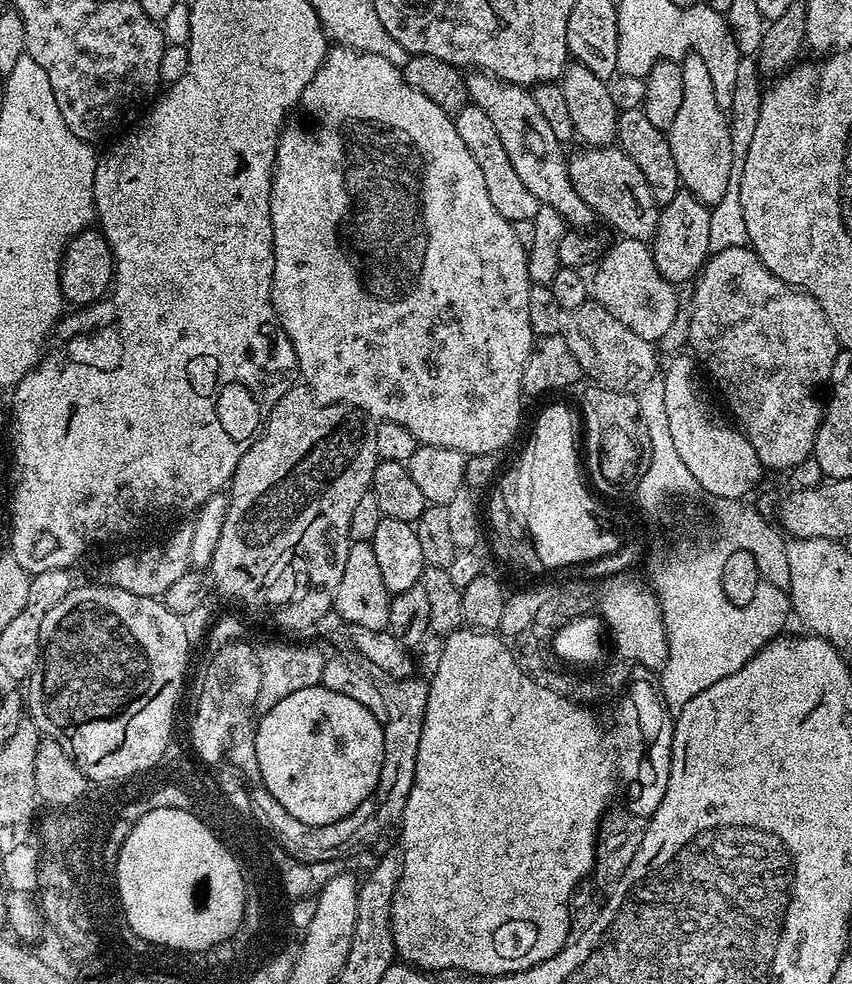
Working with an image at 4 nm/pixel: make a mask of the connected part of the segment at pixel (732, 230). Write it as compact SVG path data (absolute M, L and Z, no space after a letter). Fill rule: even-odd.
M752 54L741 55L738 62L738 79L734 81L734 94L730 101L730 182L726 186L726 195L722 202L710 208L710 249L739 248L748 244L746 217L742 215L742 170L746 170L746 150L754 138L754 129L758 126L758 110L762 95L762 74L757 57Z

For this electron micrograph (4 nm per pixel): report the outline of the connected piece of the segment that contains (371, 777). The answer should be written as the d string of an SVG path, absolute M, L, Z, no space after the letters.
M323 686L298 690L294 694L290 694L290 698L282 698L282 702L278 702L278 706L274 706L269 712L263 713L256 724L256 757L258 758L258 768L261 771L261 778L264 783L264 792L279 802L285 808L287 814L292 814L298 821L309 823L310 826L324 826L327 823L338 822L339 819L346 818L364 799L371 797L375 793L376 786L380 783L380 761L383 746L383 723L366 706L360 705L344 694L332 693Z

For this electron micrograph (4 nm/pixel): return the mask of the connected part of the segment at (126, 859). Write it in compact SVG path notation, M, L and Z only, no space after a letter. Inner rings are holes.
M184 812L146 814L130 830L114 867L114 887L128 925L142 938L164 940L166 946L204 948L220 936L228 936L240 920L240 896L236 896L236 872L232 860L220 852L220 844Z

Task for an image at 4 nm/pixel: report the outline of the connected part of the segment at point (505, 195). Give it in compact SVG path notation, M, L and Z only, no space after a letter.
M469 102L461 110L455 113L456 129L470 149L470 154L478 161L478 167L482 169L482 179L486 182L486 190L490 194L490 202L494 202L498 214L507 220L533 220L540 209L540 200L526 190L526 185L522 183L522 178L514 171L514 165L510 163L510 158L506 155L505 148L502 147L502 138L498 138L498 130L494 130L494 125L490 123L488 115L476 104Z

